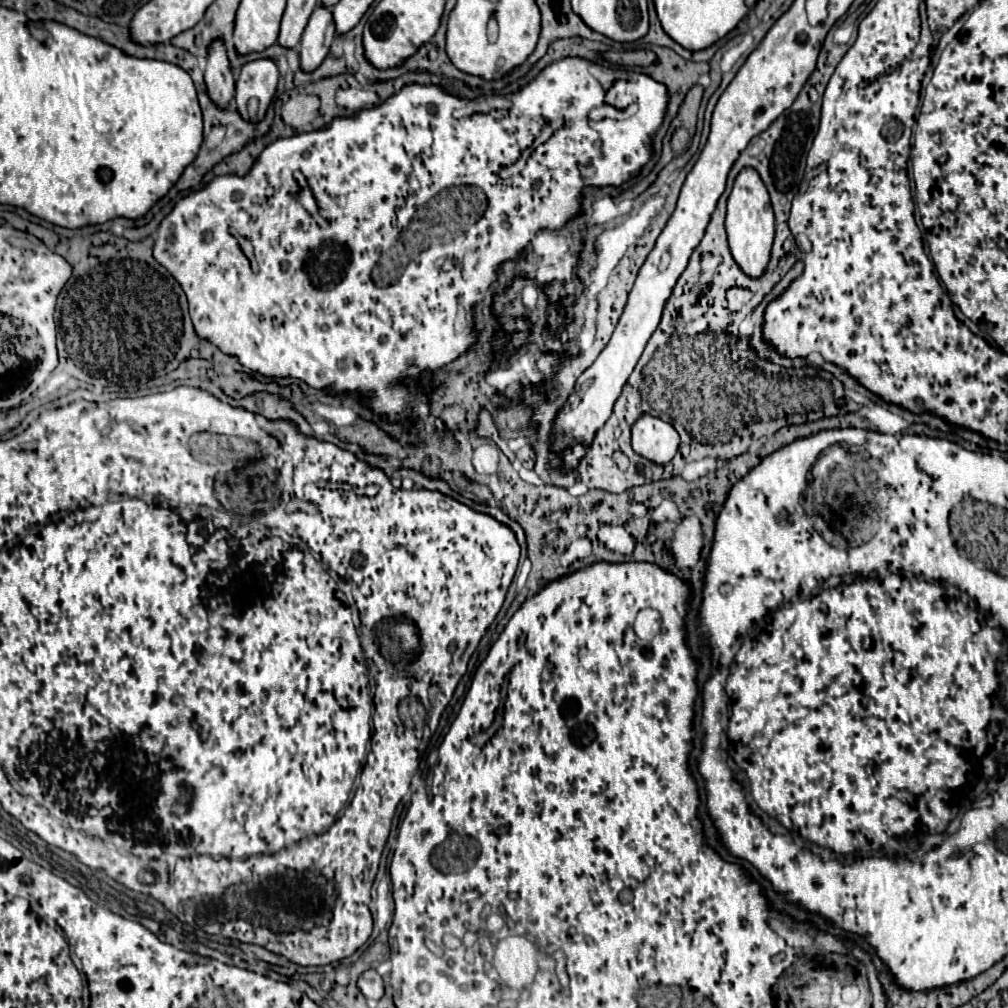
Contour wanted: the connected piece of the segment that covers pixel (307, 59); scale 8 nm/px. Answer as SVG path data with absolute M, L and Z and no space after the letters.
M318 5L302 33L302 41L300 41L300 49L298 49L302 71L312 73L314 69L318 69L322 65L324 57L328 55L334 35L336 35L336 29L334 29L334 21L332 21L332 11Z

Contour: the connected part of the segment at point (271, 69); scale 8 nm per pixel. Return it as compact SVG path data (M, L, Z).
M250 61L242 67L240 71L240 77L238 77L238 83L236 83L236 105L238 105L238 113L242 115L242 119L248 119L248 99L256 97L260 101L260 109L258 109L258 121L264 119L266 115L266 109L274 97L274 91L276 91L276 85L278 85L278 67L274 61Z

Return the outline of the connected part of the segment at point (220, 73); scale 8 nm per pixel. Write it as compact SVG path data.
M214 41L214 45L210 45L210 55L206 59L206 71L204 71L204 83L208 89L208 97L216 107L226 109L232 103L234 77L228 67L222 41Z

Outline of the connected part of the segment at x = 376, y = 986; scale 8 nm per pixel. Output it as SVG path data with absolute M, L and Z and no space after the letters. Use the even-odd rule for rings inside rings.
M368 969L364 971L360 977L358 977L358 989L362 991L362 995L370 1001L378 1001L382 995L384 995L384 983L382 983L382 977L374 971L374 969Z

